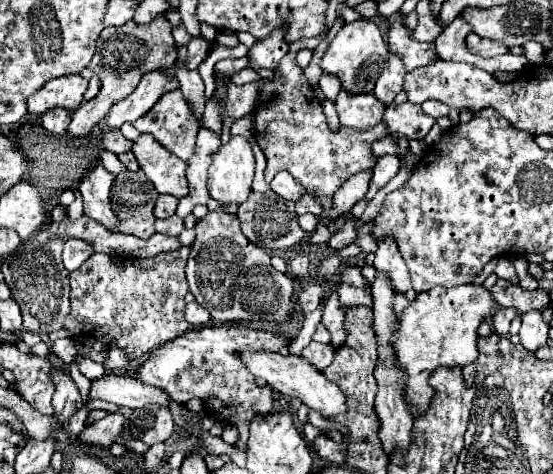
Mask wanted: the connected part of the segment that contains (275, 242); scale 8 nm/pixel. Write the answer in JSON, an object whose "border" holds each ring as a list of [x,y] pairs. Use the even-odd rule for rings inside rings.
{"border":[[[267,190],[263,196],[259,196],[259,192],[251,192],[251,196],[243,204],[239,204],[237,218],[241,222],[241,230],[247,236],[247,240],[263,248],[267,254],[277,252],[277,250],[287,250],[295,246],[297,242],[301,242],[305,236],[303,228],[297,222],[297,212],[293,204],[275,196],[271,190]]]}

